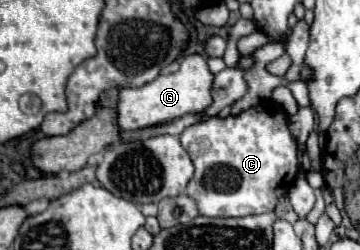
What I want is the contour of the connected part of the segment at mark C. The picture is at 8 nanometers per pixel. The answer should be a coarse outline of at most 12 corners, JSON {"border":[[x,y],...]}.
{"border":[[263,102],[189,126],[201,216],[275,210],[299,170]]}

